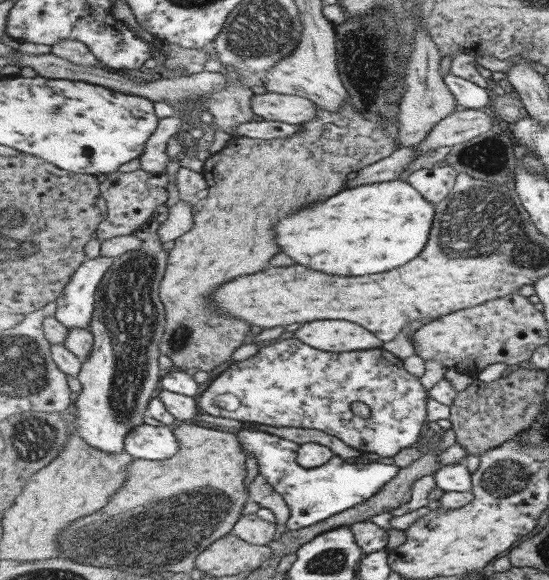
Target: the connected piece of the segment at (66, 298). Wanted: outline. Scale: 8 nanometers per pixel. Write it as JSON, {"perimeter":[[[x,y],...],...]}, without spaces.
{"perimeter":[[[100,256],[82,263],[57,300],[56,317],[72,329],[91,329],[95,310],[95,294],[106,272],[116,262],[115,258]]]}

